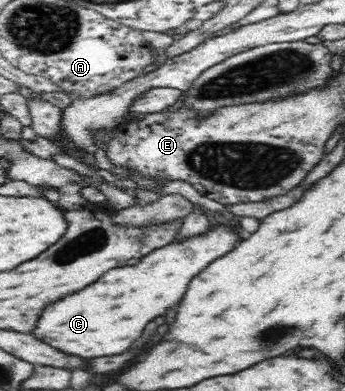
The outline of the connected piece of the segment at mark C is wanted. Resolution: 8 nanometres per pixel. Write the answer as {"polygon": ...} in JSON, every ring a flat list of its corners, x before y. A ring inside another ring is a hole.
{"polygon":[[225,221,209,227,203,235,183,241,174,240,141,258,137,265,109,270,97,279,97,283,91,283,89,287,45,307,32,333,37,339,51,343,55,349,83,359,119,355,139,339,151,319,163,315,169,307,179,303,189,279,201,273,217,257,233,251,244,236,235,223]]}

